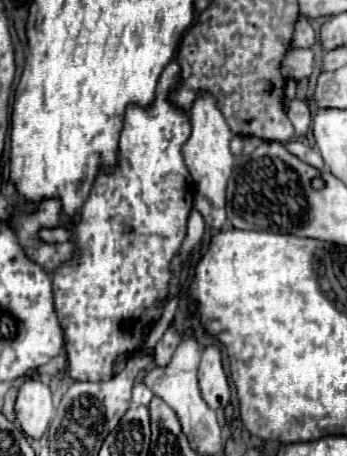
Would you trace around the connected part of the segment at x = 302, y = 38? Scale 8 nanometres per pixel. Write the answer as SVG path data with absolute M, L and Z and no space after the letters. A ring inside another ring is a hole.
M299 16L297 24L295 24L291 46L293 48L313 48L315 46L315 40L317 40L317 36L315 36L309 20L305 16Z

